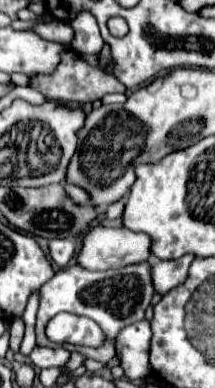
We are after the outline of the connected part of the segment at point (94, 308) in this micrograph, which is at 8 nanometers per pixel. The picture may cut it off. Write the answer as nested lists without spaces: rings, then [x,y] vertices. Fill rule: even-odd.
[[[144,261],[138,265],[126,265],[126,267],[108,269],[108,271],[88,271],[78,265],[70,265],[70,267],[56,271],[56,275],[40,289],[36,343],[40,347],[60,347],[46,337],[44,329],[46,329],[46,323],[62,311],[94,319],[106,333],[108,341],[110,341],[110,337],[114,337],[114,333],[118,333],[118,329],[144,319],[144,313],[154,295],[150,269],[152,269],[152,265],[148,261]],[[114,277],[116,277],[116,295],[114,295]]]

